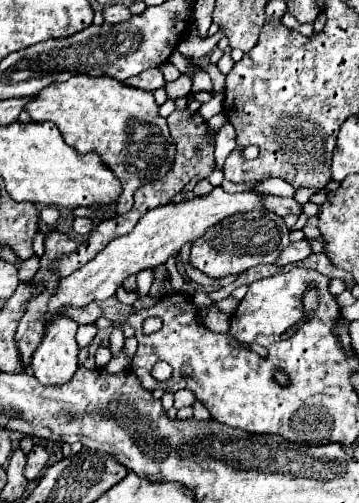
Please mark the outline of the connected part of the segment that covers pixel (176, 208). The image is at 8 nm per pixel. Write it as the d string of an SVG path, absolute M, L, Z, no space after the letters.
M218 187L204 197L194 197L190 201L168 203L168 205L150 209L128 235L116 237L82 269L60 279L58 289L48 301L44 323L50 323L50 319L58 315L62 307L86 307L90 301L102 301L112 297L126 277L138 275L144 269L154 269L158 265L164 265L172 253L178 253L186 241L196 241L198 237L202 237L210 225L216 225L218 221L238 211L252 211L252 209L264 211L260 199L262 195L254 191L242 191L242 193L230 195L222 187Z

